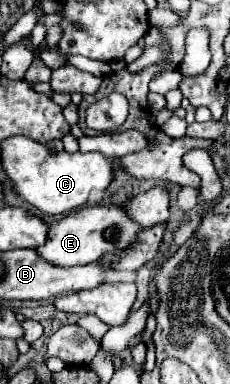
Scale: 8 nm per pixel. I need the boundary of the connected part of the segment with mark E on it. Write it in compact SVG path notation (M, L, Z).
M96 205L96 207L84 207L76 213L66 215L58 223L50 225L48 239L44 245L36 247L36 253L44 257L44 261L60 267L74 267L74 265L88 265L98 261L104 253L126 249L130 243L134 243L140 227L132 223L132 219L126 217L124 207L120 205Z

